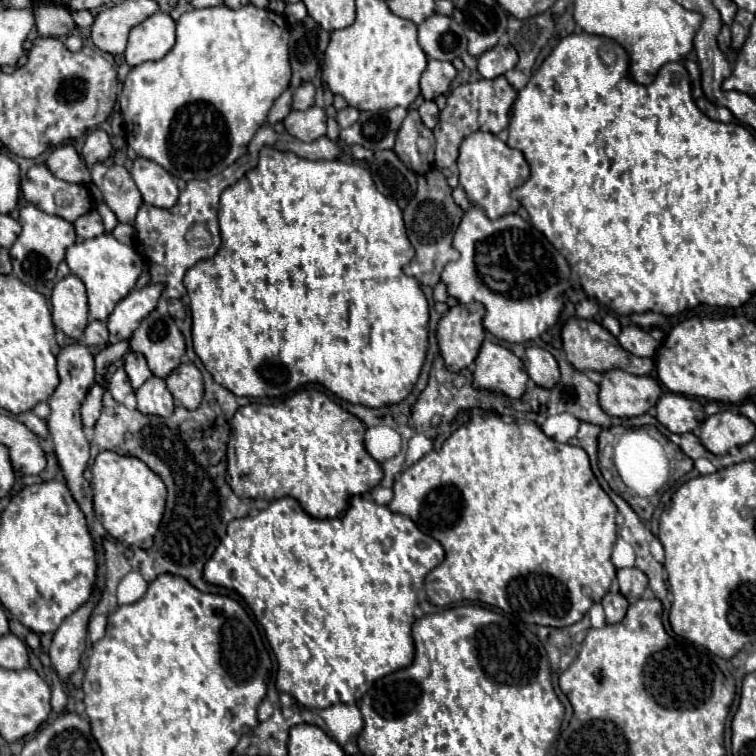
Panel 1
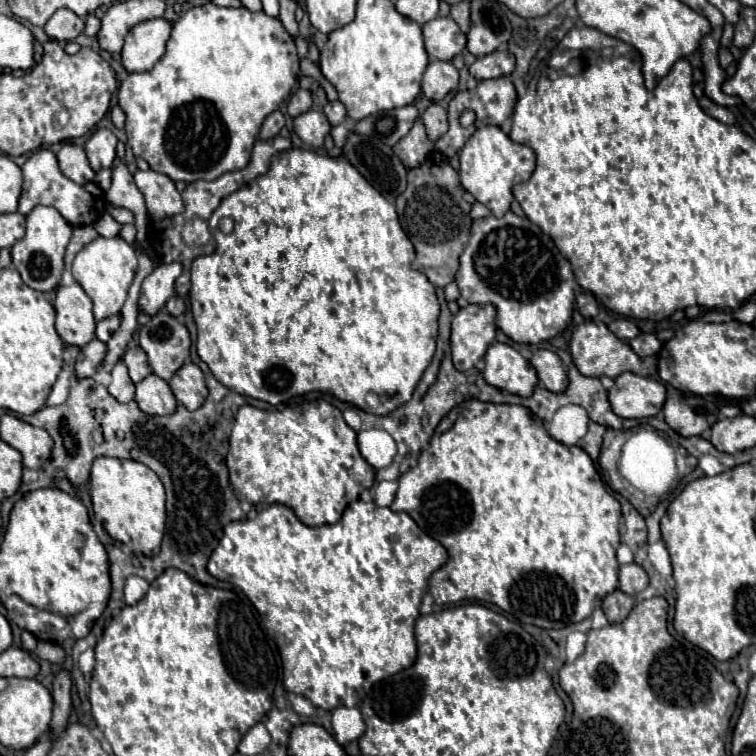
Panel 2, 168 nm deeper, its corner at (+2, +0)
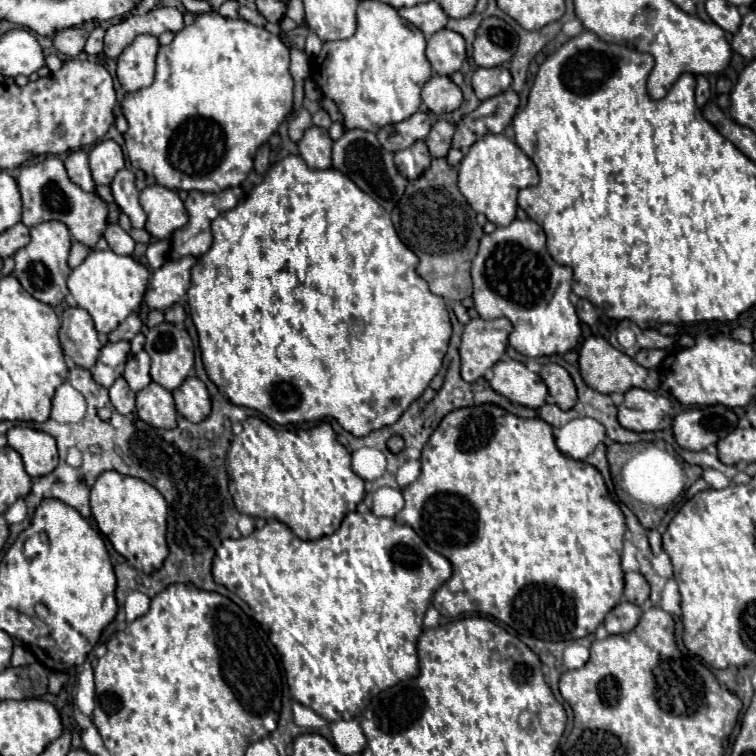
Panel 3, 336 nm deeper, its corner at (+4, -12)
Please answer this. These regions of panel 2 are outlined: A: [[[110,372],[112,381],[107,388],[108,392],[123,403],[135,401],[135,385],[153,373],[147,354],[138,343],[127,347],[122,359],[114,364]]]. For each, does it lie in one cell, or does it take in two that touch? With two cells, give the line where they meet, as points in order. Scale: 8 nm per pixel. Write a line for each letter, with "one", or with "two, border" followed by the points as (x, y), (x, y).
A: two, border (122, 359), (128, 372), (134, 385)

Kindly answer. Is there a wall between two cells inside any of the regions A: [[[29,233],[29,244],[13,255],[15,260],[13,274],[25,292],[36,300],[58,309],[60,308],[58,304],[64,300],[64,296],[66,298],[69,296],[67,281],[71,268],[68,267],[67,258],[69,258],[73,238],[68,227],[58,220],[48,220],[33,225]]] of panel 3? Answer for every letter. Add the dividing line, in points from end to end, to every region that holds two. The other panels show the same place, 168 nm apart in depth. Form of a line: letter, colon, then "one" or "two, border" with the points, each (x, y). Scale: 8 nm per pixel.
A: one

